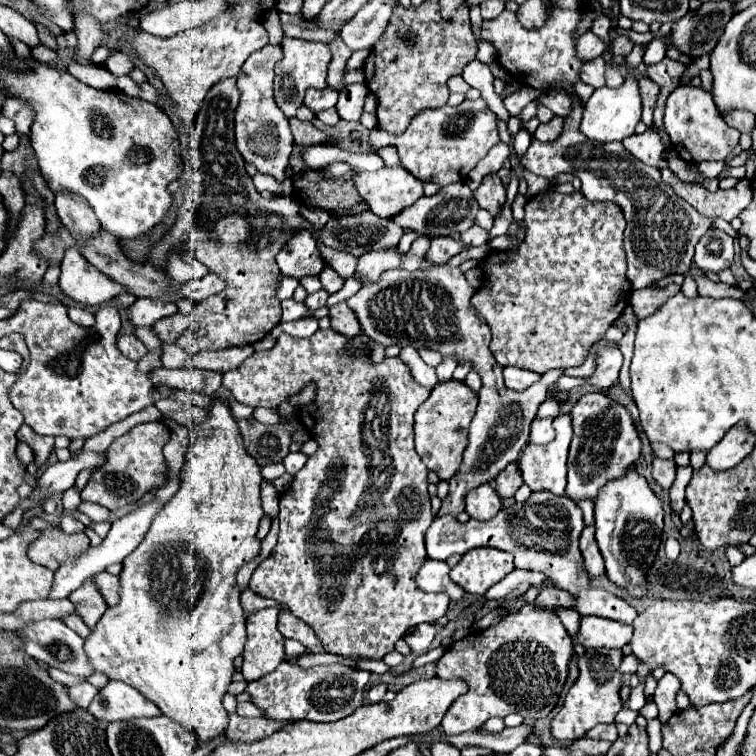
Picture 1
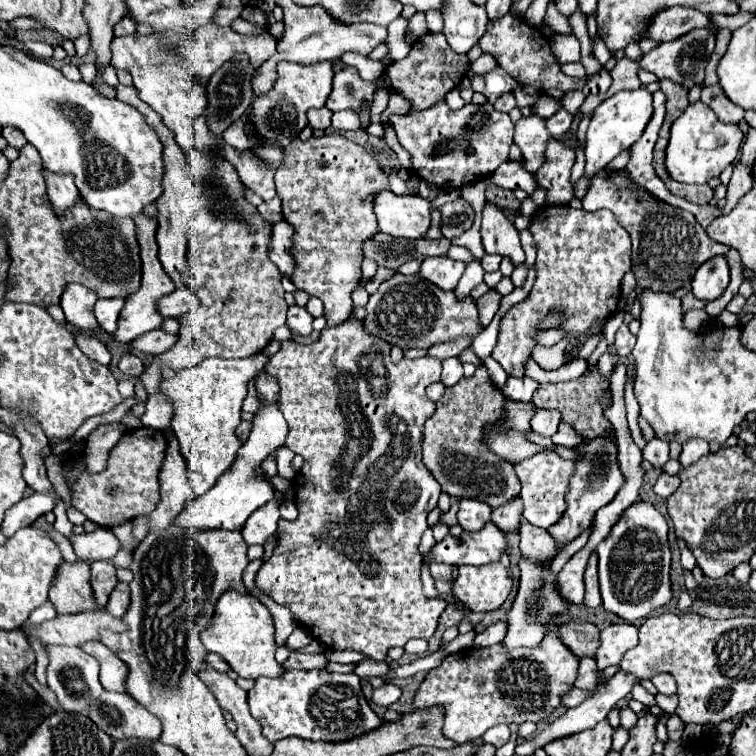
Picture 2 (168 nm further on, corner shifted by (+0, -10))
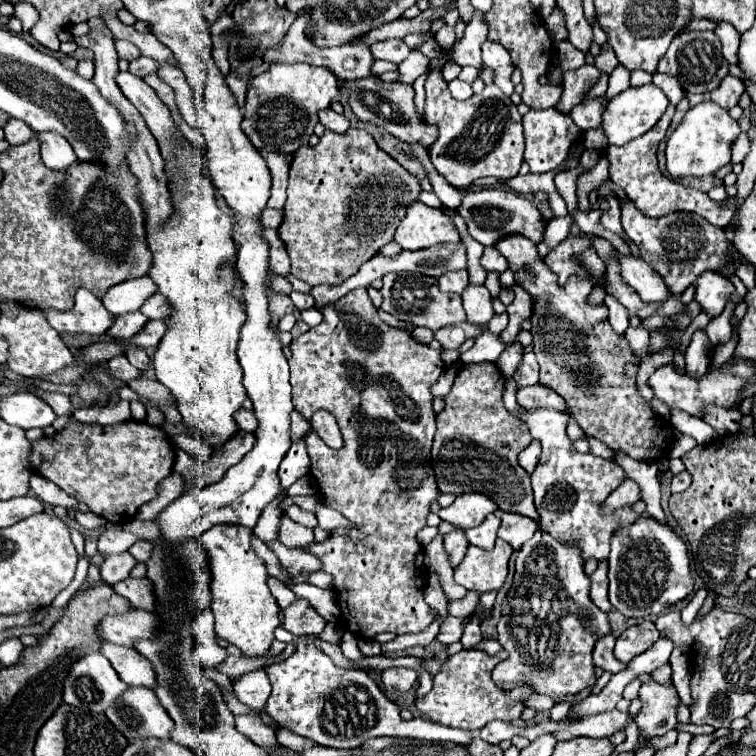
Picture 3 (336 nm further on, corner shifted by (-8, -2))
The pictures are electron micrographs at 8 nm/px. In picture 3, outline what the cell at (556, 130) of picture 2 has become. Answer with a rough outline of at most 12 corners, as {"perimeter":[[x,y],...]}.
{"perimeter":[[584,100],[570,118],[580,130],[598,128],[606,100]]}

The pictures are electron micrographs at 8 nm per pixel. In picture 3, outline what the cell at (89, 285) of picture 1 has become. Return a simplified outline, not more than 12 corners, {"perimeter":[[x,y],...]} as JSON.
{"perimeter":[[78,288],[70,312],[44,310],[58,332],[104,334],[114,316]]}

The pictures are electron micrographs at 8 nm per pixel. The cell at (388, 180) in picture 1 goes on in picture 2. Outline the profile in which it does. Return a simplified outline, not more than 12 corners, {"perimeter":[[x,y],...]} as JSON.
{"perimeter":[[380,192],[374,204],[380,232],[426,238],[430,202]]}

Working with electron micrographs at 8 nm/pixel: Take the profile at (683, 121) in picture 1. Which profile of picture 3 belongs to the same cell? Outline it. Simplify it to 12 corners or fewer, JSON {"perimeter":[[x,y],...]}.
{"perimeter":[[692,106],[666,146],[670,176],[730,164],[740,132],[728,110]]}

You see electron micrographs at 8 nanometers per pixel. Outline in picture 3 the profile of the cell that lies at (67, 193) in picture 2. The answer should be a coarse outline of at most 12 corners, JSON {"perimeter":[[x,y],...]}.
{"perimeter":[[56,132],[36,134],[42,160],[54,172],[76,164],[66,138]]}

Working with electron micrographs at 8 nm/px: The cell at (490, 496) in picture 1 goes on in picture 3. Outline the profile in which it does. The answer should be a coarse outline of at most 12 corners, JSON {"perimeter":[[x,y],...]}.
{"perimeter":[[462,494],[438,516],[462,530],[478,526],[496,504]]}

